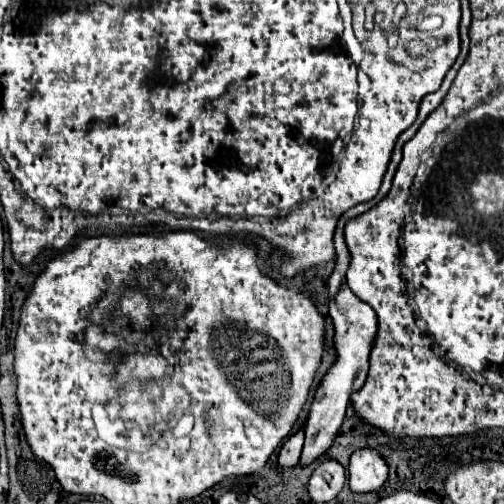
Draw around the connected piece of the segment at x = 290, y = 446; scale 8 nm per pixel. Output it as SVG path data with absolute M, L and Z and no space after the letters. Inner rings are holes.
M303 431L291 435L283 449L279 451L279 461L277 461L277 467L279 469L289 469L289 467L295 467L299 463L299 455L301 455L301 447L303 447Z

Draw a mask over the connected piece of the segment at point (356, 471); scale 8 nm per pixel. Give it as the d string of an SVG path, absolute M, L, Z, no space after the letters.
M359 449L351 455L349 487L353 493L377 491L387 479L389 467L385 459L373 449Z

